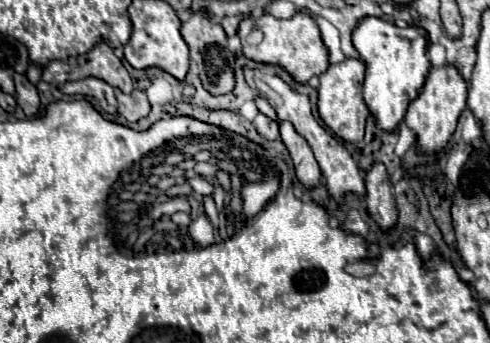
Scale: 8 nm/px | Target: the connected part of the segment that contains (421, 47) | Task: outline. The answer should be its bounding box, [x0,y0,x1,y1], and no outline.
[353,17,429,131]

